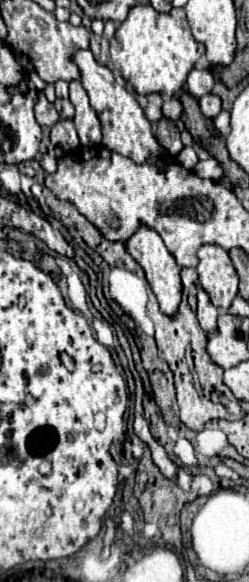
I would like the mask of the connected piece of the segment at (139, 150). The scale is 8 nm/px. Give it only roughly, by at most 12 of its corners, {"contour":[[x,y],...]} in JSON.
{"contour":[[77,51],[73,61],[103,127],[103,145],[165,169],[173,157],[137,99]]}

